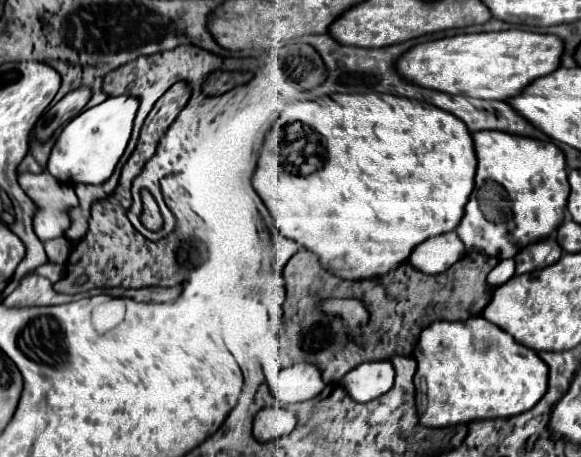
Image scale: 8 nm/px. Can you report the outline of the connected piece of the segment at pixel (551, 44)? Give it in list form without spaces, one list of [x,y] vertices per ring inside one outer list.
[[[521,29],[499,33],[469,33],[413,47],[403,57],[399,57],[397,69],[405,79],[421,87],[437,89],[451,95],[507,101],[519,95],[537,77],[549,75],[559,69],[563,51],[565,41],[557,35]]]

